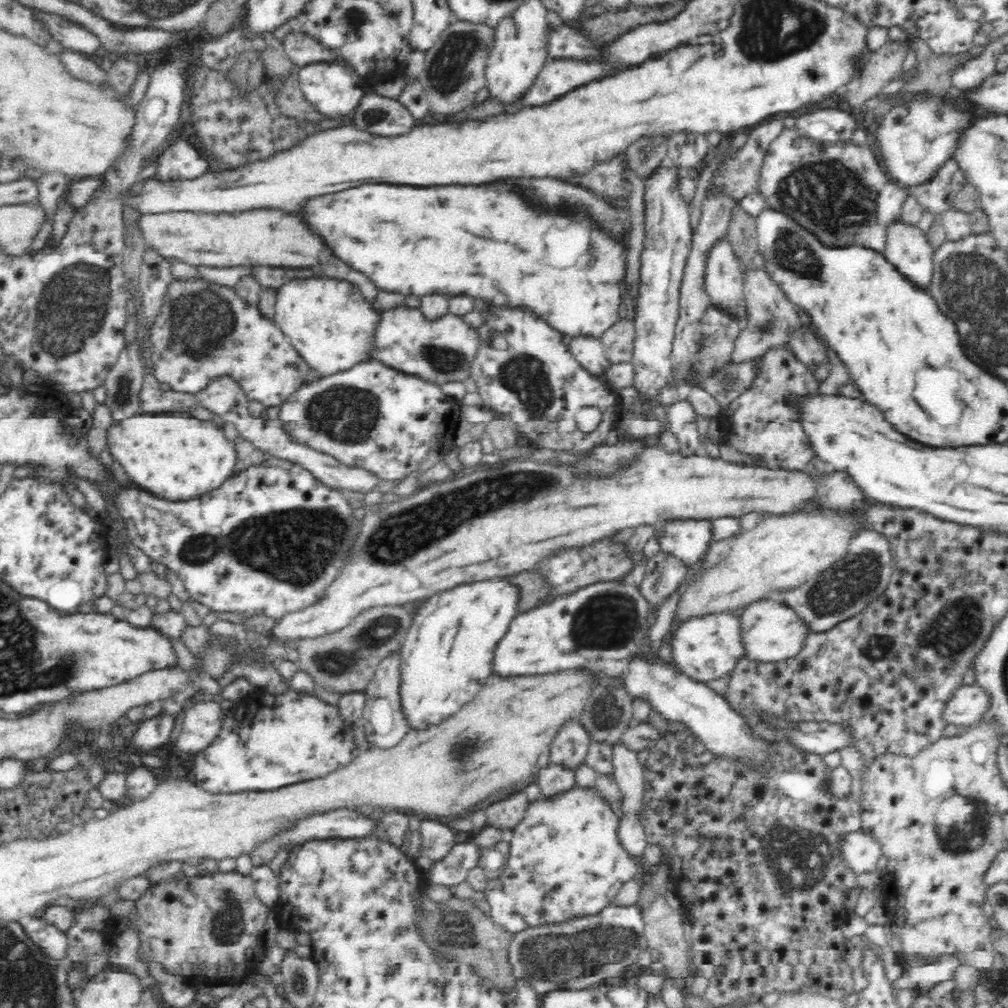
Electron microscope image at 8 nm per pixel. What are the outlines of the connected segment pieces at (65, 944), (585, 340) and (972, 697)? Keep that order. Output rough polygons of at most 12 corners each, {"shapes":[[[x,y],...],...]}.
{"shapes":[[[43,918],[22,920],[42,957],[68,959],[66,933]],[[594,336],[573,337],[572,356],[594,375],[611,365]],[[960,684],[943,702],[944,723],[969,728],[986,712],[984,689]]]}

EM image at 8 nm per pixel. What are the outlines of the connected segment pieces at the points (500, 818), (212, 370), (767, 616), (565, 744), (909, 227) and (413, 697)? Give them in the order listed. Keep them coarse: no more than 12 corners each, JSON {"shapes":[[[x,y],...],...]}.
{"shapes":[[[522,789],[486,806],[487,826],[512,830],[530,803]],[[176,280],[151,330],[155,375],[230,374],[281,407],[309,368],[232,287]],[[772,597],[748,604],[739,643],[746,660],[794,657],[806,628]],[[580,720],[561,723],[550,740],[550,762],[576,769],[593,738]],[[886,222],[883,255],[927,288],[934,249],[918,225]],[[510,577],[413,608],[400,658],[410,724],[434,724],[494,674],[521,612]]]}

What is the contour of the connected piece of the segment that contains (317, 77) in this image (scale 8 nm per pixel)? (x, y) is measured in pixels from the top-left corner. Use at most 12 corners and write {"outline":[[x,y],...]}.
{"outline":[[312,63],[294,81],[331,124],[365,96],[348,65]]}

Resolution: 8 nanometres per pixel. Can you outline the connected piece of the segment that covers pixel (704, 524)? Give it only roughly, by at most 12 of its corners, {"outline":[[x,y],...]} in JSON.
{"outline":[[710,520],[654,524],[654,542],[692,568],[711,544]]}

